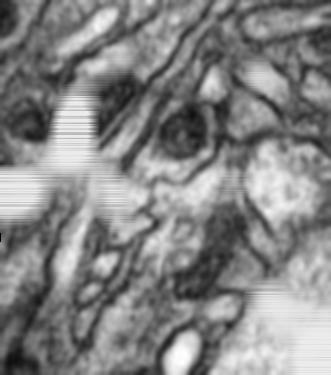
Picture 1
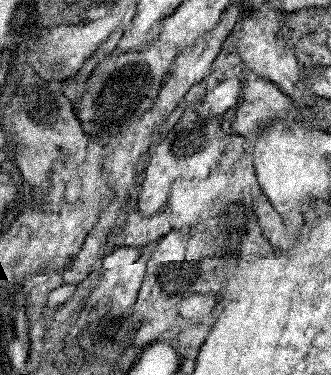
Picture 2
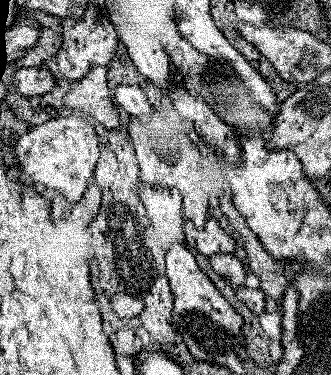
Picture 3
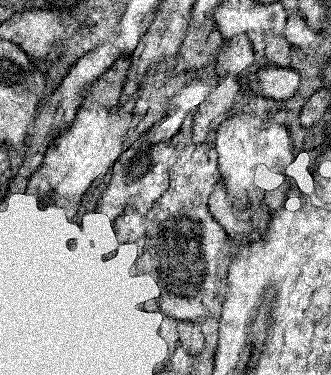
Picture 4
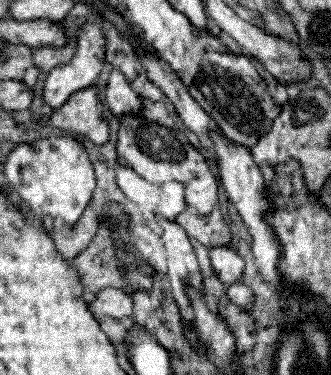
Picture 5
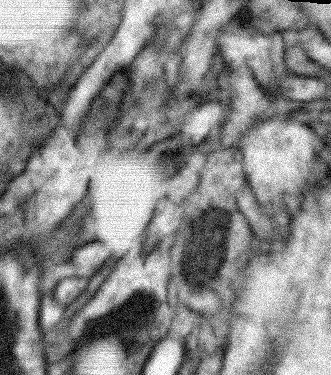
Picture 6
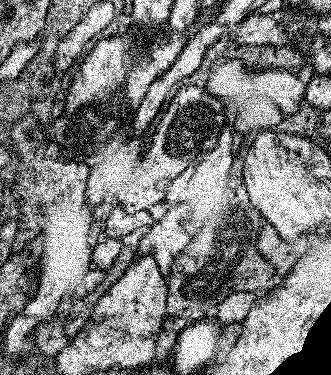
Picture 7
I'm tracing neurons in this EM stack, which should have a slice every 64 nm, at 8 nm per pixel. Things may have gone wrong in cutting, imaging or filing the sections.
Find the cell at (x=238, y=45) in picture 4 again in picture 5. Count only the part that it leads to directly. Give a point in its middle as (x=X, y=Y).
(x=82, y=114)

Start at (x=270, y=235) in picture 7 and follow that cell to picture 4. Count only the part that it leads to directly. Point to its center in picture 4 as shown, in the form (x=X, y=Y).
(x=237, y=216)

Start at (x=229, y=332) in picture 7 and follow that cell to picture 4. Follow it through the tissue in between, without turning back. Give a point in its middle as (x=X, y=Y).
(x=191, y=338)

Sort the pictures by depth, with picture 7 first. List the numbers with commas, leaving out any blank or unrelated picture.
7, 1, 5, 2, 3, 6, 4

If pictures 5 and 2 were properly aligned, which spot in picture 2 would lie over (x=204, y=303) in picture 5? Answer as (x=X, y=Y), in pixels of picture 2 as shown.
(x=100, y=299)

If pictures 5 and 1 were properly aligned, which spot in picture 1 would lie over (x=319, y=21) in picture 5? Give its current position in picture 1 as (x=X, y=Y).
(x=6, y=10)

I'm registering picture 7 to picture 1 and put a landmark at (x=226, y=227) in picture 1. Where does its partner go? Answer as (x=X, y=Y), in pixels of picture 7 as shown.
(x=233, y=230)

